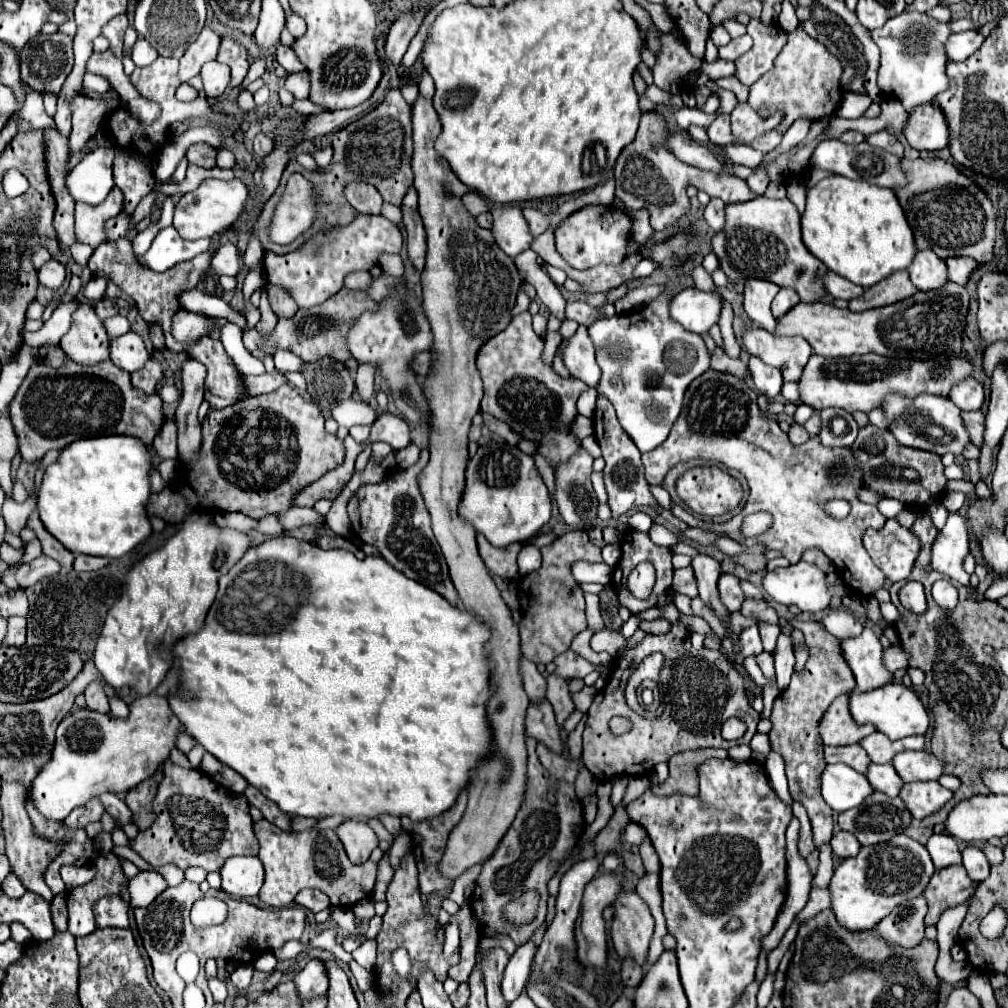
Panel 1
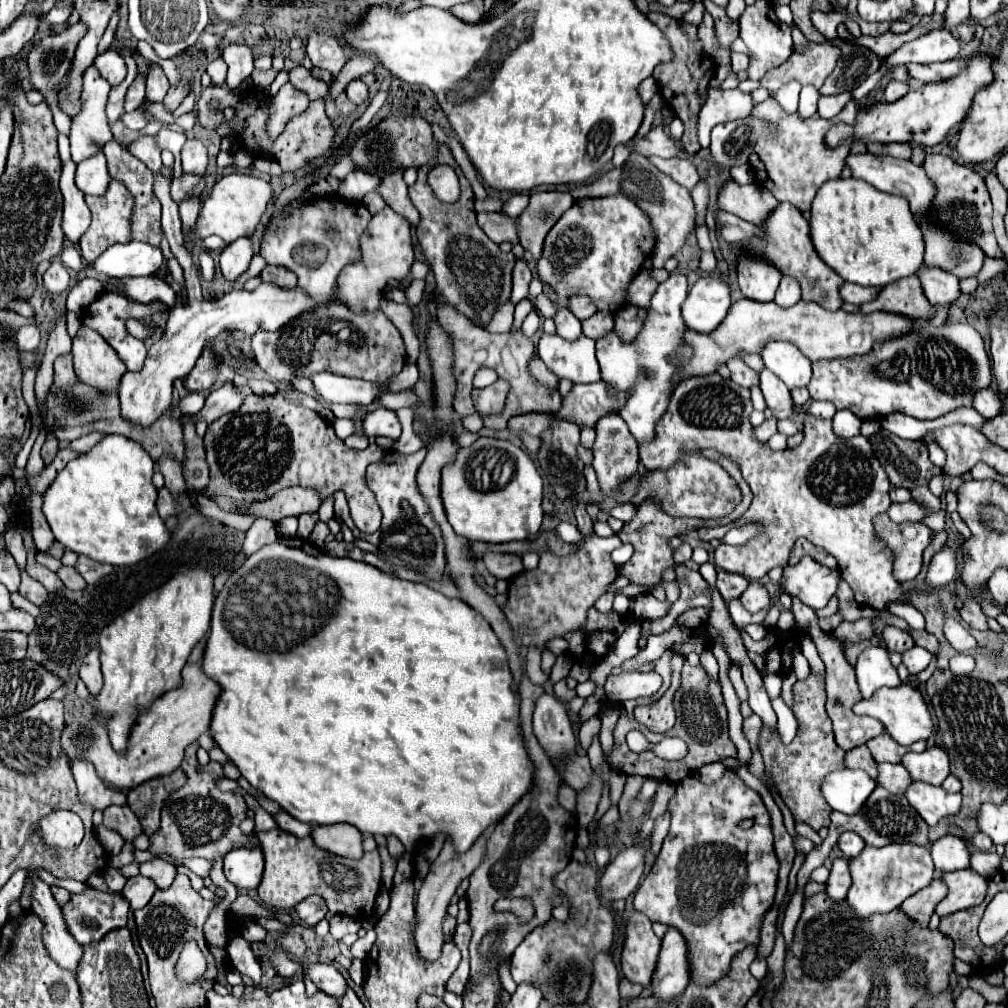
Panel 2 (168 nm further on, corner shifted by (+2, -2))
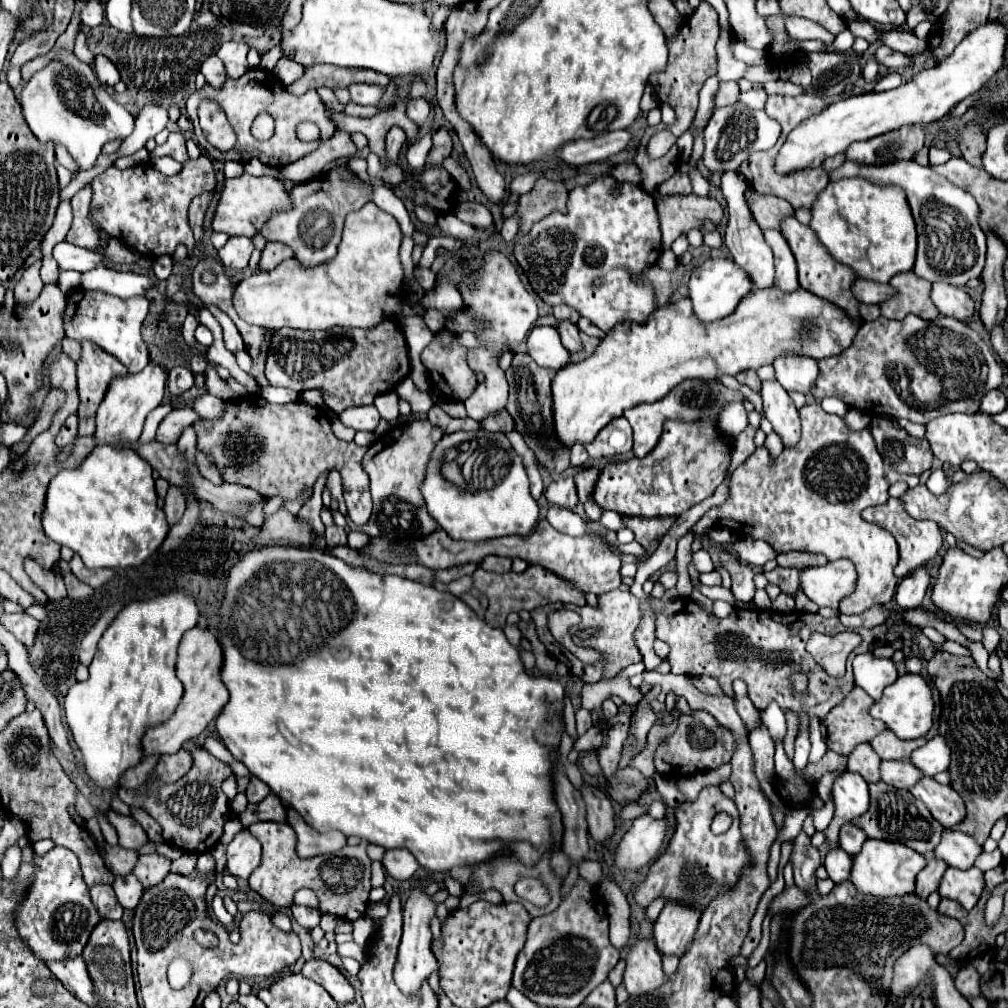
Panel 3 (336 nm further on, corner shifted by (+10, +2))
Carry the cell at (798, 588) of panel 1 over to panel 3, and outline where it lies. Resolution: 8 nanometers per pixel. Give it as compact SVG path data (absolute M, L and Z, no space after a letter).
M848 558L828 562L826 566L814 566L800 572L800 584L804 594L818 606L838 610L838 604L850 596L856 588L856 568Z

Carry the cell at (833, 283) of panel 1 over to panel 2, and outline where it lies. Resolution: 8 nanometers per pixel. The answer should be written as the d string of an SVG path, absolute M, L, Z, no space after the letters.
M844 282L844 284L840 286L840 298L842 298L844 302L856 304L856 306L870 302L872 298L876 298L876 294L878 294L878 288L872 288L872 286L864 288L864 286L850 284L850 282Z

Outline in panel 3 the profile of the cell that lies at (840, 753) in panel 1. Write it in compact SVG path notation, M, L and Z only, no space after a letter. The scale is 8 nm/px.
M860 744L848 756L848 772L856 772L866 782L880 782L880 756L872 750L870 744Z

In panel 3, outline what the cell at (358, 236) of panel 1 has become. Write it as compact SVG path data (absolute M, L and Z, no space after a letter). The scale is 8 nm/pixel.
M338 164L326 170L320 178L294 186L290 192L294 208L288 212L274 214L270 222L264 226L262 236L266 236L270 242L288 244L294 250L294 256L306 266L334 258L342 238L346 214L352 210L360 210L364 204L372 200L372 186L352 182L352 176L356 174L350 170L348 164Z

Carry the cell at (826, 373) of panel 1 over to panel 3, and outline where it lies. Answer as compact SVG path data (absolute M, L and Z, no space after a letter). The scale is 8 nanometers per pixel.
M908 314L904 320L886 320L880 316L874 322L864 322L854 342L848 350L844 350L838 356L830 356L818 362L820 364L820 378L812 390L816 398L836 396L844 400L850 408L858 408L864 412L870 412L870 402L874 412L892 416L892 418L904 418L918 424L928 424L938 414L948 412L978 412L980 398L998 388L1004 378L1004 370L998 364L994 350L990 342L982 340L968 324L956 322L948 316L938 316L932 322L924 322L922 318Z

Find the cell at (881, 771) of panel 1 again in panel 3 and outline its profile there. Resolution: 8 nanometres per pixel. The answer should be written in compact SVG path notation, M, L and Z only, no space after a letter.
M884 760L880 770L882 780L896 788L912 788L924 778L924 774L910 760Z

